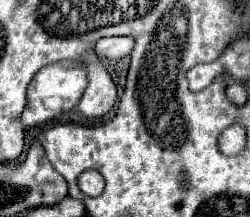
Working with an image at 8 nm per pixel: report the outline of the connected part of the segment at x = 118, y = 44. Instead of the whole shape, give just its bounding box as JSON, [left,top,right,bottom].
[96,37,134,59]

